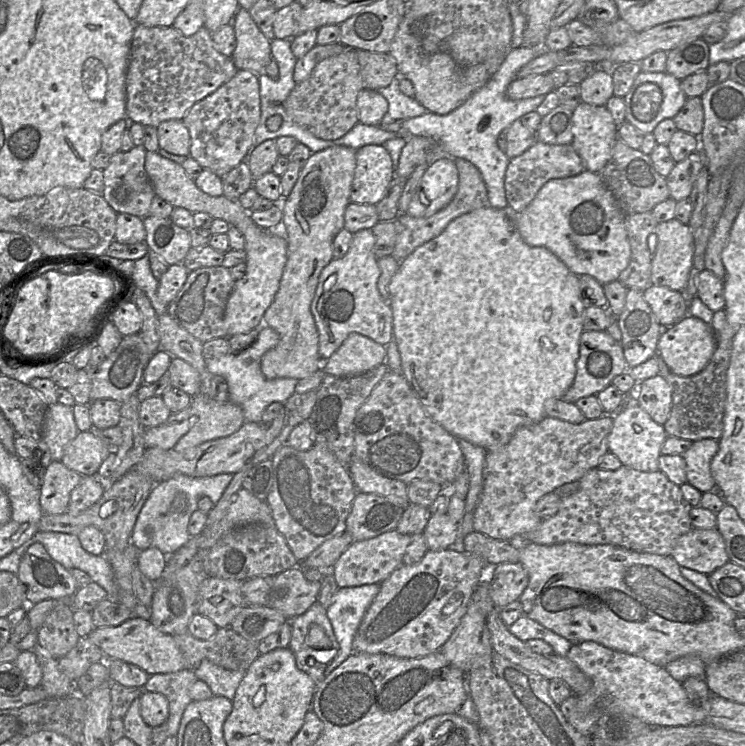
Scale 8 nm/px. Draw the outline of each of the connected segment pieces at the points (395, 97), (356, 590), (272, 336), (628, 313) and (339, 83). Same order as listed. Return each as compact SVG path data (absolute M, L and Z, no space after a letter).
M400 76L395 77L389 86L377 90L388 101L388 111L381 125L391 124L396 120L410 119L427 112L427 109L414 97L406 96L401 92L399 81Z
M380 584L339 588L327 608L327 617L339 643L337 655L327 664L327 676L352 653L352 642L361 620L380 590Z
M262 325L257 339L238 354L227 353L220 358L206 359L206 368L210 375L222 376L228 384L229 401L239 406L245 422L262 422L262 414L273 402L285 403L295 393L298 379L267 379L261 371L262 356L279 342L279 334L271 327Z
M628 289L625 307L616 318L622 333L621 345L628 369L657 355L663 326L645 301L644 291Z
M346 49L336 56L319 62L306 80L295 85L287 99L283 102L287 115L294 123L320 139L336 140L344 136L359 122L357 96L364 89L364 86L357 50L361 49Z

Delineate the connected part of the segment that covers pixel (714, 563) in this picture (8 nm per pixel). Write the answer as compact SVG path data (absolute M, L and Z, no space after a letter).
M693 528L676 542L671 557L679 566L711 574L729 561L725 542L717 530Z

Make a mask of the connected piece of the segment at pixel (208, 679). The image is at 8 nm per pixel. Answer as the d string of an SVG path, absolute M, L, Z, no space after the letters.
M203 660L193 671L199 680L209 686L214 696L223 696L230 701L233 700L246 672L226 670L209 660Z

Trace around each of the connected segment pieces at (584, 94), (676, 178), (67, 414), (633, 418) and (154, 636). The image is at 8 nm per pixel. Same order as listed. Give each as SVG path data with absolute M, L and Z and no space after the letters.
M597 68L580 86L581 102L596 106L606 106L614 95L613 68Z
M701 151L694 152L683 161L677 162L667 177L669 198L677 202L690 198L694 182L705 168L706 160Z
M58 402L48 405L42 425L42 440L48 445L53 461L61 461L66 447L78 433L71 406Z
M637 388L625 396L625 404L613 415L613 427L608 435L608 449L624 466L643 472L659 470L661 448L667 439L664 426L656 423L638 404Z
M138 617L123 622L115 627L95 628L88 635L98 646L106 660L121 660L133 664L147 674L166 674L186 669L185 659L174 637L159 631L150 621Z

